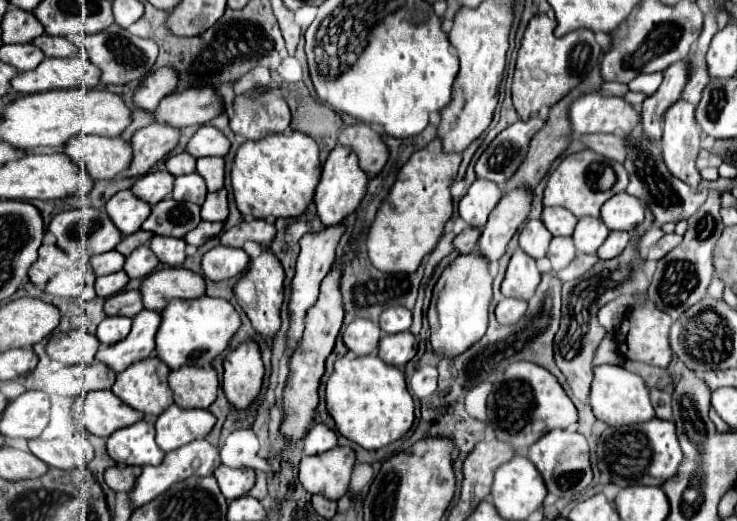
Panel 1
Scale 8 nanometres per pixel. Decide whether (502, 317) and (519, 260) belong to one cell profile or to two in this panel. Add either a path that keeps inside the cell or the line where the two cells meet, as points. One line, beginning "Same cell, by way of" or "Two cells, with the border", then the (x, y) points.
Two cells, with the border (503, 296), (511, 296), (511, 298), (518, 298), (519, 300), (524, 301), (529, 300)

